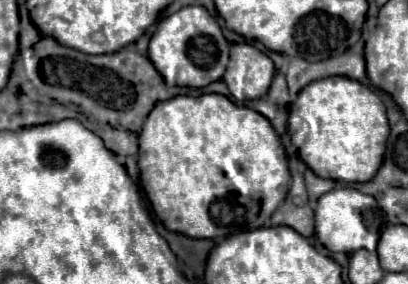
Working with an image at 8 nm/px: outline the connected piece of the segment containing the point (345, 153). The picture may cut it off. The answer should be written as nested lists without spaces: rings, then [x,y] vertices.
[[[326,77],[306,85],[292,103],[288,131],[302,161],[324,179],[366,183],[382,165],[390,125],[382,99],[348,77]]]

